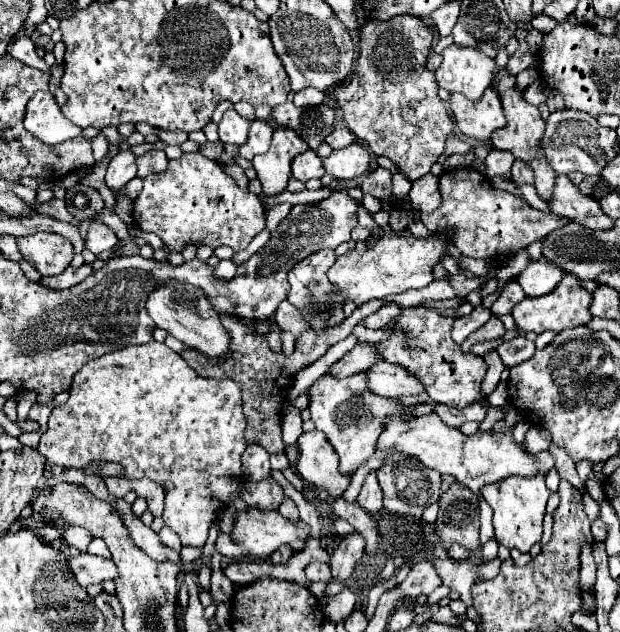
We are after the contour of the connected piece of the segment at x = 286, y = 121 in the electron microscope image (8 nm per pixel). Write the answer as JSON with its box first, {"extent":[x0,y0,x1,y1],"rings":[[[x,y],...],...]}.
{"extent":[271,101,337,149],"rings":[[[291,101],[273,107],[271,119],[279,127],[289,127],[301,135],[311,149],[317,149],[321,141],[335,129],[337,111],[329,105],[295,107]]]}

